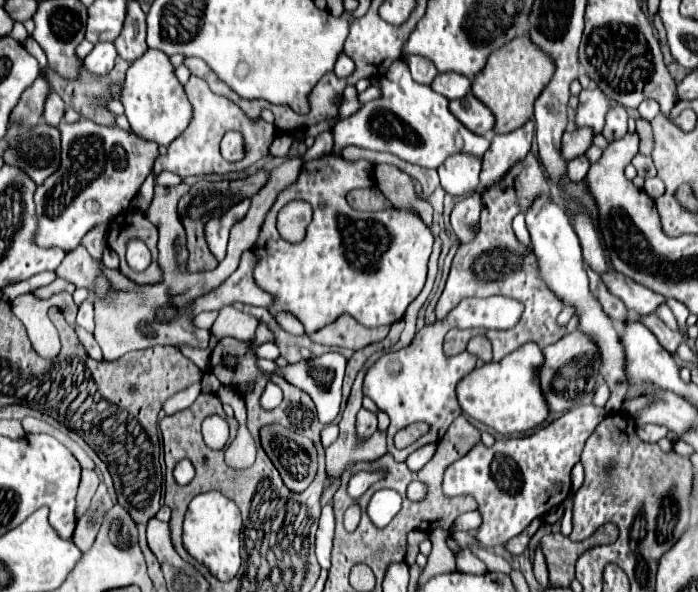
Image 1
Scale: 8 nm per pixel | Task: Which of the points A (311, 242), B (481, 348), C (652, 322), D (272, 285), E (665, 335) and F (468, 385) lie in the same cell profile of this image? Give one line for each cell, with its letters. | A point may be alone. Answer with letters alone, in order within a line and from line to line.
A D
B
C E
F

